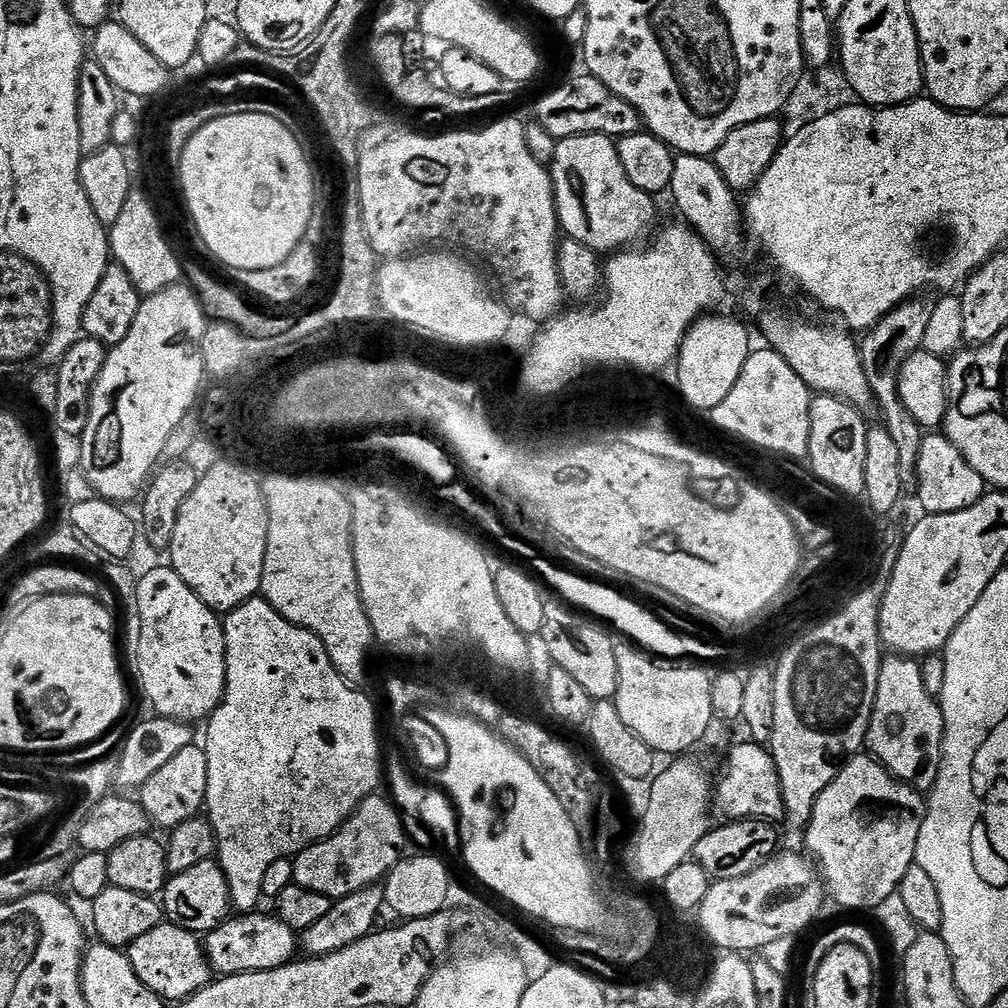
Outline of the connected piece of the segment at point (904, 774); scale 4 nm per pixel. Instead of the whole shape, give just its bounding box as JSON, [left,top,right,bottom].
[866,654,944,790]

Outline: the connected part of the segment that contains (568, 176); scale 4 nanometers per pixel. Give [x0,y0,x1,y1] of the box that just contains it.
[550,134,657,254]

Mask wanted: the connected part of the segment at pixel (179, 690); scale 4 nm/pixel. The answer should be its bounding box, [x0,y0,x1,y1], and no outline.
[135,566,226,722]

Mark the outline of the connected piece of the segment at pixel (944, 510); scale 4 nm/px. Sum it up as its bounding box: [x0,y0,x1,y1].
[915,434,986,516]

